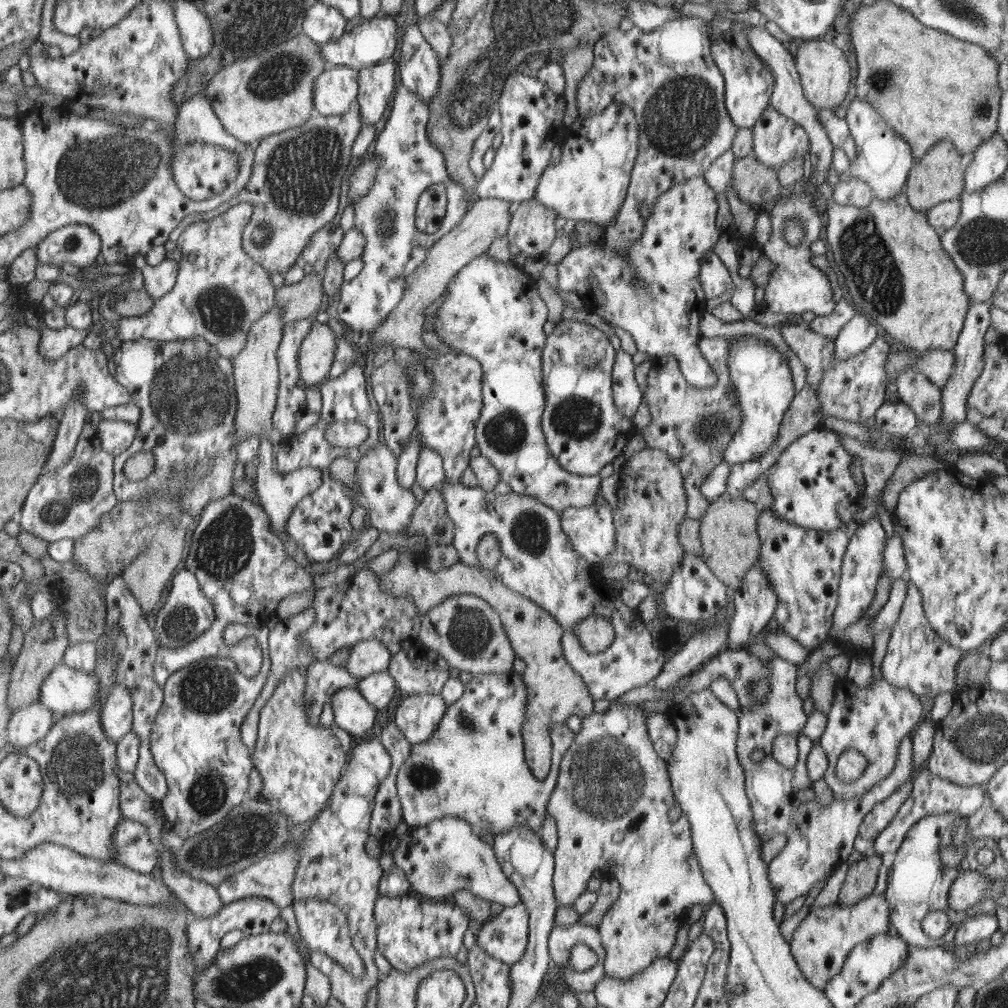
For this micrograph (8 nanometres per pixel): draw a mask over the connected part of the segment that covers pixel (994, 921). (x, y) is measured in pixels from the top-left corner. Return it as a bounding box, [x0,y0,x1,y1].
[954,913,998,946]

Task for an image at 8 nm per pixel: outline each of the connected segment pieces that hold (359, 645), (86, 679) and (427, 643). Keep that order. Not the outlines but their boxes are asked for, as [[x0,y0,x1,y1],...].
[[344,638,391,679],[39,664,100,716],[418,593,515,676]]

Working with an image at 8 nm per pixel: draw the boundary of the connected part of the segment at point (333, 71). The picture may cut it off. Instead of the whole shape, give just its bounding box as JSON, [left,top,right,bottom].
[315,67,359,116]

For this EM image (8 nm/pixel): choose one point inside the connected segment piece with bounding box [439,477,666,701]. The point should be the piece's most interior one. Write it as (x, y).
(538, 560)

